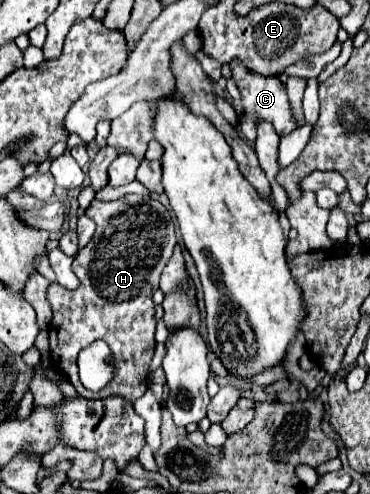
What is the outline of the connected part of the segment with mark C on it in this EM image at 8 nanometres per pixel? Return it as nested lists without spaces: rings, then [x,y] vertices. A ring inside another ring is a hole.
[[[234,58],[230,62],[230,68],[232,68],[232,78],[234,78],[234,82],[240,90],[242,106],[244,106],[244,114],[240,118],[240,132],[250,144],[256,142],[256,128],[258,128],[260,120],[270,122],[278,136],[286,136],[286,134],[290,134],[292,130],[298,128],[298,122],[294,118],[294,112],[292,112],[290,100],[288,100],[286,86],[280,82],[278,76],[262,76],[262,74],[250,72],[248,68],[244,68],[244,64],[238,58]]]

